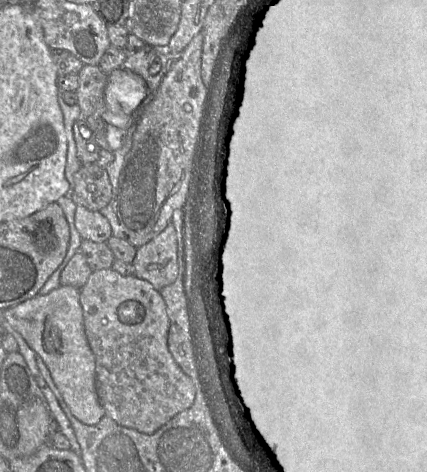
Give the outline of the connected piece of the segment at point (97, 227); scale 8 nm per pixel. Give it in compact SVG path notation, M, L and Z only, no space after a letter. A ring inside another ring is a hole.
M77 205L74 224L80 237L93 242L107 242L112 236L109 221L99 212Z

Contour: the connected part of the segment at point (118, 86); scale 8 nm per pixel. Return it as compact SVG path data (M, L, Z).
M116 69L107 77L105 108L116 116L132 116L148 95L146 81L138 74Z

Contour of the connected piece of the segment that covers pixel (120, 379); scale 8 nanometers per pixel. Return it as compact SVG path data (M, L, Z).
M111 268L94 271L79 289L84 328L95 359L95 388L100 404L117 424L152 434L176 414L188 409L195 397L194 386L168 350L169 318L159 291L134 275L122 276Z

